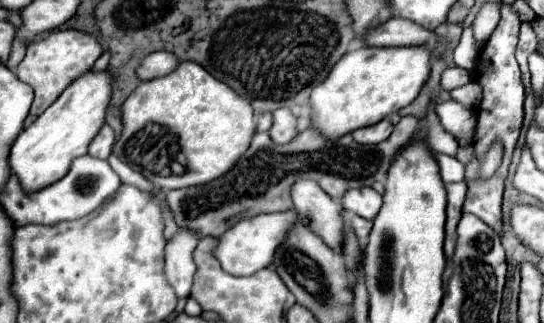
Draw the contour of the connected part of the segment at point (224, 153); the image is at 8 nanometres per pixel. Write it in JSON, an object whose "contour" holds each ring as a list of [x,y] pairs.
{"contour":[[[180,62],[168,76],[138,84],[138,88],[122,104],[120,146],[128,142],[128,138],[134,136],[136,130],[142,130],[150,122],[156,122],[162,128],[168,128],[168,132],[176,134],[186,154],[186,172],[180,176],[170,174],[162,178],[158,174],[144,172],[146,178],[162,190],[198,186],[224,176],[248,150],[256,130],[254,112],[248,100],[232,92],[232,88],[216,80],[210,72],[194,62]]]}

